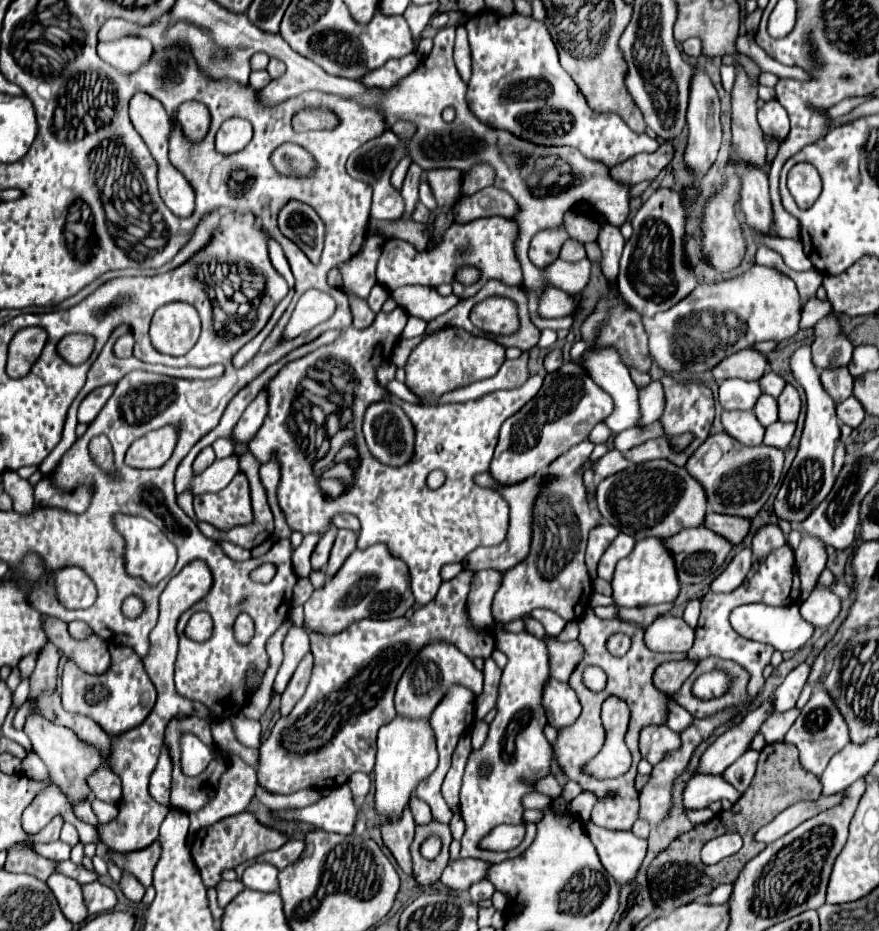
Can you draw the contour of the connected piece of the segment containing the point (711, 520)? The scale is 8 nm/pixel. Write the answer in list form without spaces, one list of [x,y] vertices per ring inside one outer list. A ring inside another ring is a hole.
[[[706,514],[704,526],[712,532],[718,532],[730,544],[740,544],[748,534],[750,520],[742,520],[736,516],[722,516],[722,514]]]

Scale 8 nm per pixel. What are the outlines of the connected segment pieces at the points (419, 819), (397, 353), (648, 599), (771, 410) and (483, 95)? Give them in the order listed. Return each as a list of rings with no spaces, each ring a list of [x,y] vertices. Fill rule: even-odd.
[[[412,796],[410,802],[408,802],[408,806],[410,806],[412,814],[414,814],[416,824],[428,824],[428,822],[430,822],[430,818],[432,818],[432,814],[430,814],[430,806],[428,806],[424,800]]]
[[[412,338],[412,340],[398,340],[396,342],[396,346],[394,346],[394,352],[392,352],[392,358],[390,358],[390,362],[394,364],[394,366],[398,366],[398,368],[402,368],[404,364],[406,364],[406,360],[408,360],[408,356],[410,356],[410,352],[412,352],[412,348],[420,342],[422,338]]]
[[[644,538],[644,540],[636,542],[632,554],[622,558],[616,564],[610,584],[612,584],[612,598],[618,608],[672,602],[672,600],[676,600],[676,596],[680,592],[678,578],[674,572],[674,562],[670,560],[670,552],[666,552],[666,548],[662,548],[660,538]]]
[[[762,394],[760,400],[758,400],[756,406],[754,406],[754,414],[756,414],[756,418],[758,418],[758,422],[760,422],[762,426],[770,426],[772,422],[778,420],[778,406],[776,406],[776,400],[774,400],[772,396]]]
[[[482,10],[466,22],[466,30],[472,48],[472,78],[466,102],[482,124],[508,130],[538,146],[604,148],[604,140],[628,140],[628,144],[636,144],[636,154],[658,150],[654,138],[632,132],[618,114],[600,114],[588,108],[582,92],[560,66],[556,46],[544,22],[520,14],[498,16],[492,10]],[[564,114],[570,116],[570,124],[562,134]]]

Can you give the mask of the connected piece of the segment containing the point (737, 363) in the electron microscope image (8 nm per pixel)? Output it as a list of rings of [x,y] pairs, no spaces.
[[[740,350],[730,354],[720,364],[712,368],[712,376],[722,382],[726,378],[742,378],[742,380],[758,380],[768,368],[768,360],[756,350]]]

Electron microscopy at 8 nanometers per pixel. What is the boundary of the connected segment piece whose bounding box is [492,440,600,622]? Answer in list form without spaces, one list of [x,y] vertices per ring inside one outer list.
[[[584,440],[582,444],[570,448],[562,456],[558,456],[542,472],[542,476],[550,476],[552,480],[540,486],[540,492],[538,492],[536,502],[534,502],[530,554],[518,566],[514,566],[502,574],[500,588],[496,590],[496,596],[492,602],[492,616],[496,622],[510,622],[510,620],[524,618],[534,608],[550,608],[556,614],[560,614],[566,622],[570,622],[570,620],[578,620],[580,614],[586,610],[588,598],[592,594],[592,582],[590,582],[588,568],[584,564],[584,552],[586,552],[588,532],[594,526],[598,526],[598,520],[600,520],[600,512],[596,508],[592,508],[586,500],[586,486],[582,482],[582,466],[588,462],[592,450],[594,450],[594,444]]]

